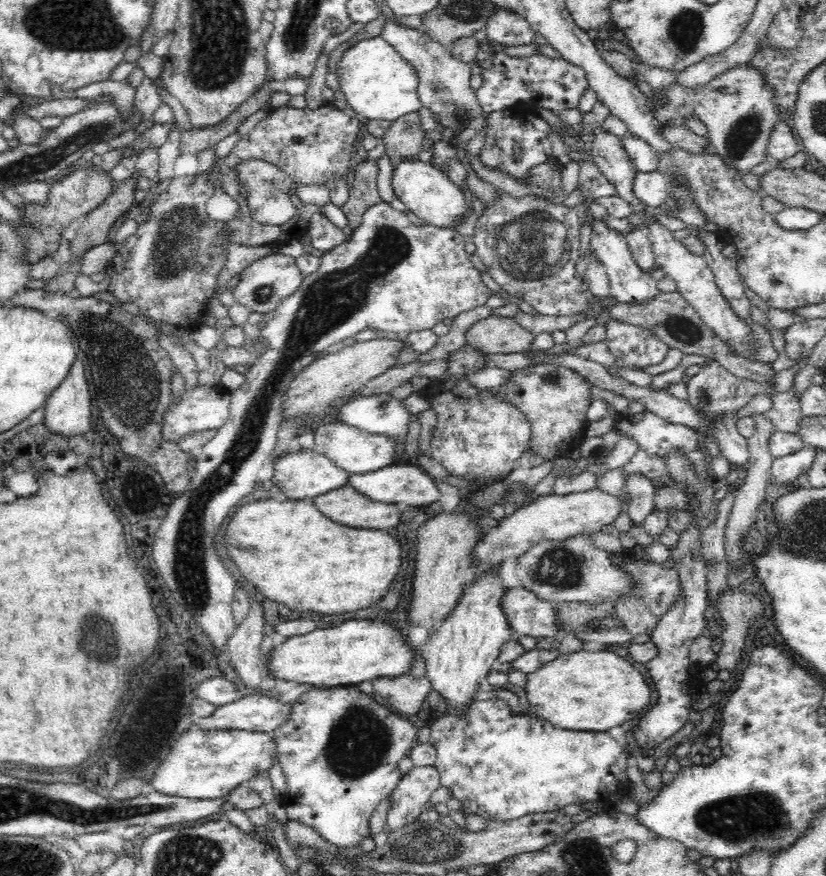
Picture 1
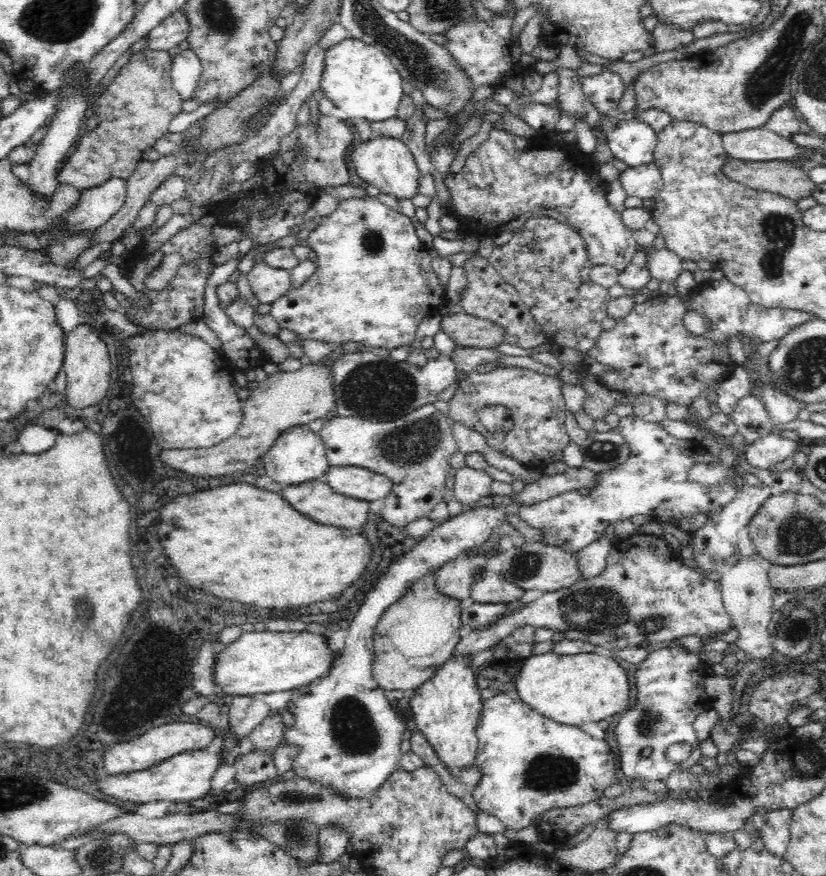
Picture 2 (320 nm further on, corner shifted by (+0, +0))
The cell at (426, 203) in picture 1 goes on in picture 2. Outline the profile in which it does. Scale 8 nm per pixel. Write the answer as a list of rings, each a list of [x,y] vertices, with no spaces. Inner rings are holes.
[[[374,136],[353,146],[350,154],[358,176],[369,185],[376,186],[384,194],[396,198],[412,198],[418,194],[420,171],[412,151],[402,139]]]

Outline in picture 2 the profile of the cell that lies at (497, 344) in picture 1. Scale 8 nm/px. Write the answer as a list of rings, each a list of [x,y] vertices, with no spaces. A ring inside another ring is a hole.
[[[464,312],[442,316],[441,331],[460,347],[494,348],[505,340],[504,328]]]

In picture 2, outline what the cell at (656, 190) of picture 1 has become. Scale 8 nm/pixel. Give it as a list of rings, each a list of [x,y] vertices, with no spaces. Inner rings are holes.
[[[653,162],[638,167],[628,167],[620,174],[620,181],[628,195],[637,196],[642,200],[654,199],[663,187],[662,174]]]

